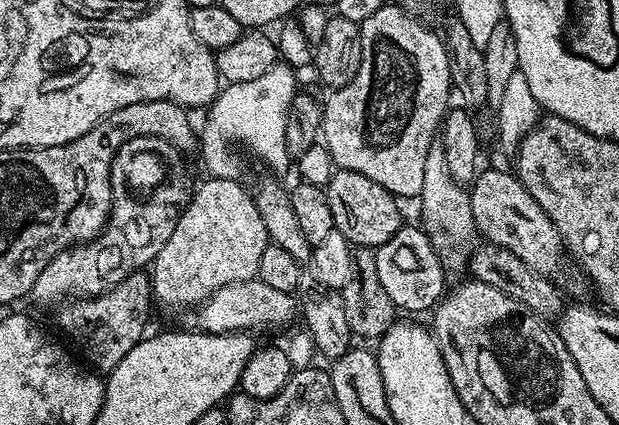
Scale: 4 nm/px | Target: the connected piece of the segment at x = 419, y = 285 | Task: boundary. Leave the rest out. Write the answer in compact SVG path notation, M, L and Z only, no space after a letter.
M405 225L400 228L390 241L375 248L376 268L378 269L378 281L382 289L386 289L390 301L401 312L425 311L431 312L436 304L444 298L444 274L446 268L439 255L432 247L428 234L419 226Z

